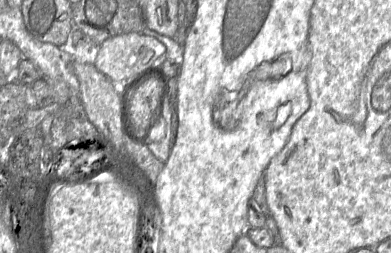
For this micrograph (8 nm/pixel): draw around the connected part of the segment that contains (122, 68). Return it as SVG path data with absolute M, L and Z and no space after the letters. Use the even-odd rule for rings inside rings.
M138 32L117 35L98 48L94 65L116 85L124 85L156 65L166 47L152 36Z

